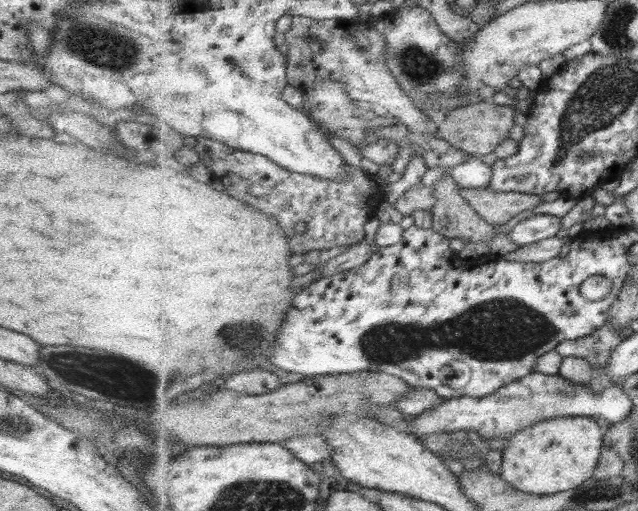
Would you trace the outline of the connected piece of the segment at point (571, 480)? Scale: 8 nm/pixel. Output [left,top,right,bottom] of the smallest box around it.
[500,416,604,495]

